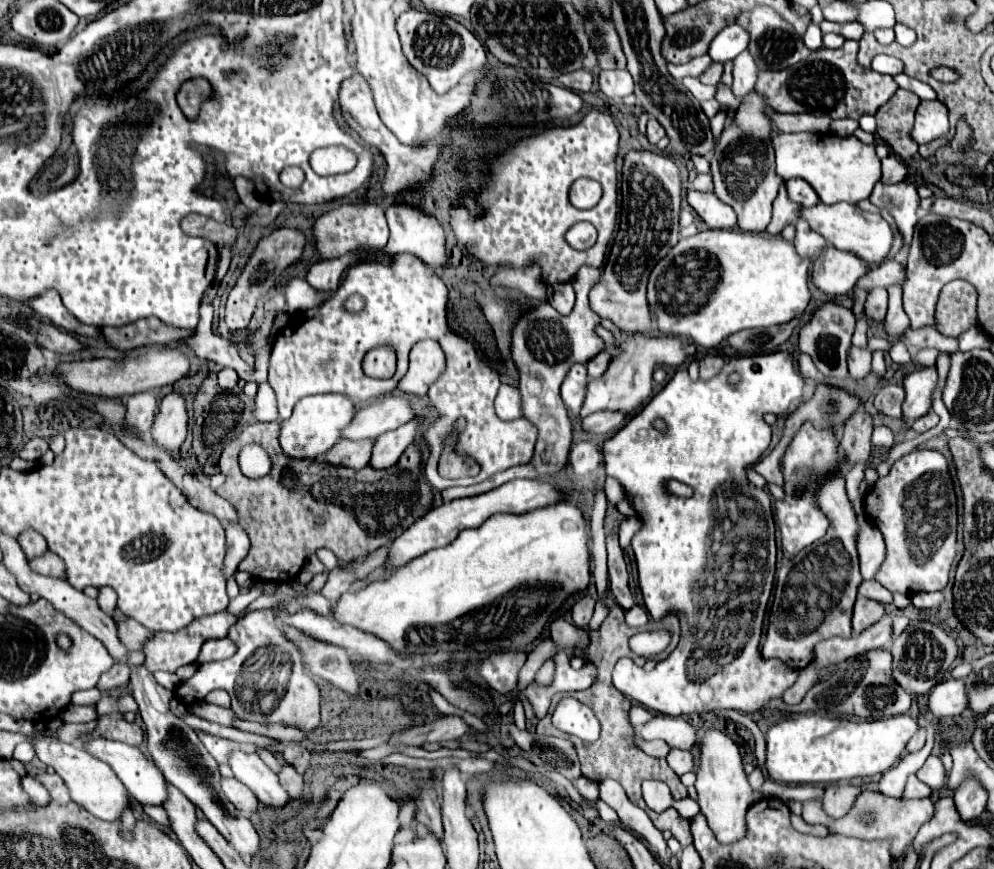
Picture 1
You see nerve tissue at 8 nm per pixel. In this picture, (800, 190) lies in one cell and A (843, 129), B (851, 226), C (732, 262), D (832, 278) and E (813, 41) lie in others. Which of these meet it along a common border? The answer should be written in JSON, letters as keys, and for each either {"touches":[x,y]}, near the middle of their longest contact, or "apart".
{"A":"apart","B":{"touches":[811,206]},"C":"apart","D":"apart","E":"apart"}

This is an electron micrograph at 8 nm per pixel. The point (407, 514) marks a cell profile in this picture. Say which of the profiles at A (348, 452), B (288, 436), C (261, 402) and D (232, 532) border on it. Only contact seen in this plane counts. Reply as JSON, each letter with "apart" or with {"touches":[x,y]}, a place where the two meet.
{"A":{"touches":[342,465]},"B":{"touches":[292,455]},"C":{"touches":[267,421]},"D":{"touches":[249,544]}}

